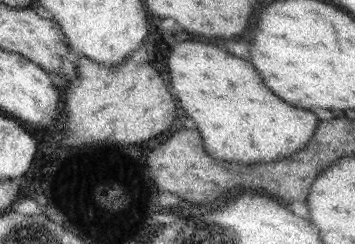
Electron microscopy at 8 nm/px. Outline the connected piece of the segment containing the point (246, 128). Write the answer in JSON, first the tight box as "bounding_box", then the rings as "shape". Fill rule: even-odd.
{"bounding_box":[168,42,318,163],"shape":[[[180,42],[176,44],[168,58],[168,76],[170,76],[170,86],[172,94],[180,100],[180,108],[186,110],[186,116],[190,116],[200,130],[202,144],[210,156],[218,160],[228,160],[228,162],[258,162],[269,163],[288,158],[296,153],[300,148],[306,147],[306,142],[312,139],[312,134],[316,131],[318,117],[312,111],[303,108],[294,108],[274,96],[260,80],[258,72],[254,70],[252,74],[252,64],[230,56],[222,48],[214,44],[204,44],[204,42]]]}

